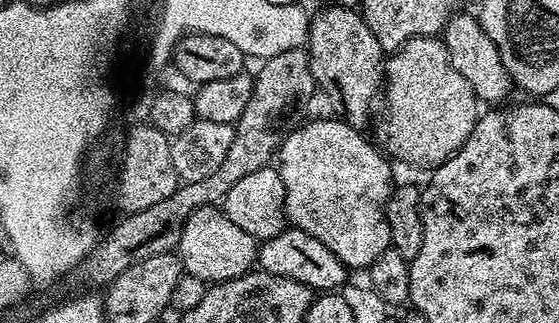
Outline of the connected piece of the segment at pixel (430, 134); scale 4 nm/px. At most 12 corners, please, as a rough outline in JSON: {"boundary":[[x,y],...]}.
{"boundary":[[438,36],[385,57],[373,139],[427,170],[458,153],[478,95]]}

